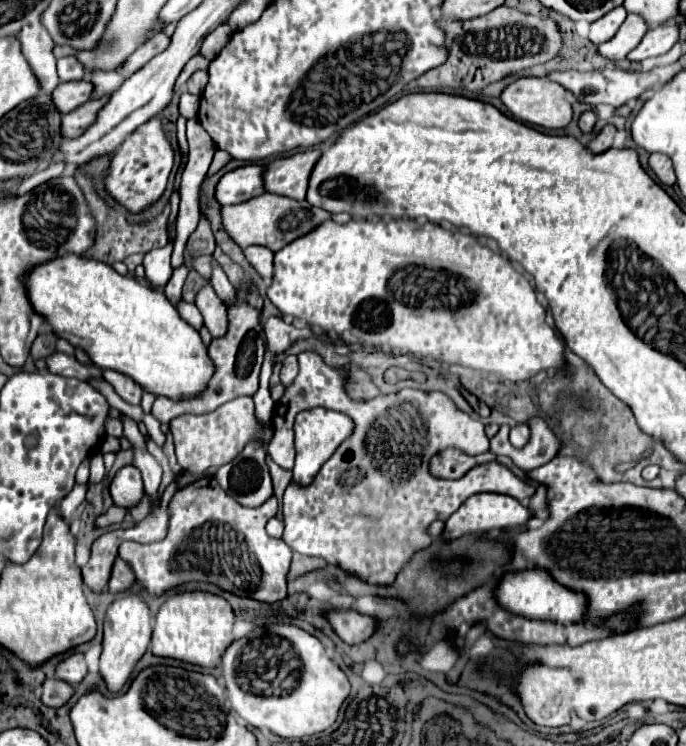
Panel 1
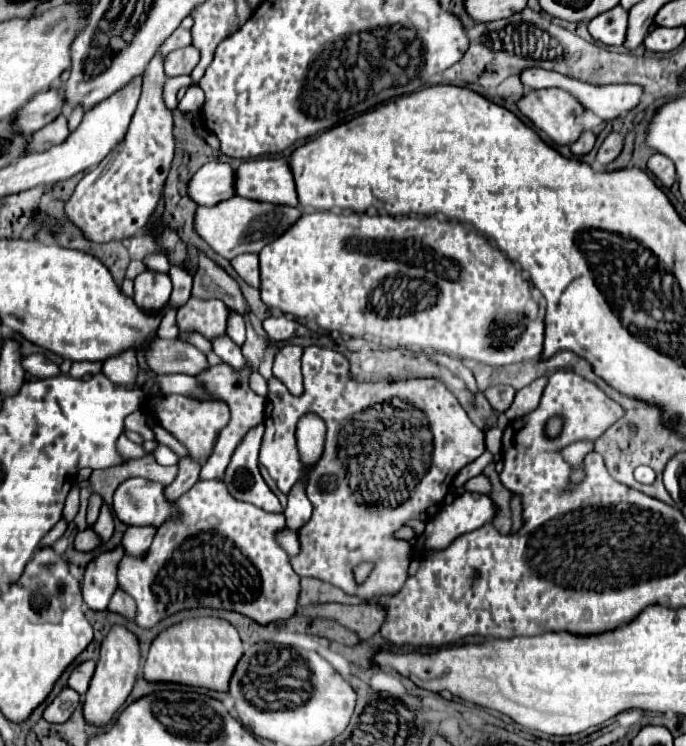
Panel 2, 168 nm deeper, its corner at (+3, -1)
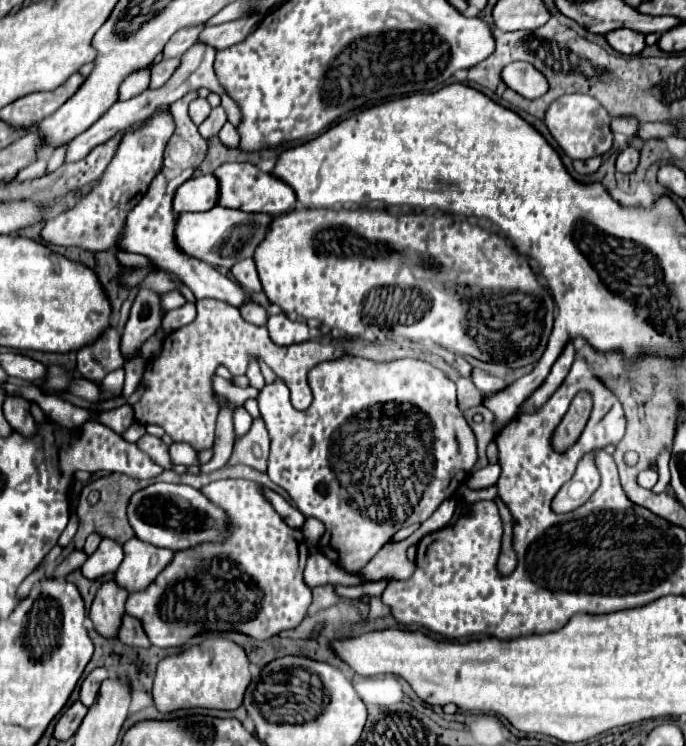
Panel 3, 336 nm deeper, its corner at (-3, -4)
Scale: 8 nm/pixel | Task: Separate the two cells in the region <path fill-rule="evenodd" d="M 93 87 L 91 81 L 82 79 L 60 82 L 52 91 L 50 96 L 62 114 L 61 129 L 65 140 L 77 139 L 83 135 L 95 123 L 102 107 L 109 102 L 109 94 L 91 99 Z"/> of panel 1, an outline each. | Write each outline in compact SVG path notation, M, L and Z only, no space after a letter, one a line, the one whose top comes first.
M85 79L60 82L50 96L59 113L64 115L88 102L91 99L93 87L92 82Z
M105 94L103 97L90 99L72 112L62 115L61 129L64 139L77 139L83 135L85 130L95 123L100 110L109 100L110 95Z

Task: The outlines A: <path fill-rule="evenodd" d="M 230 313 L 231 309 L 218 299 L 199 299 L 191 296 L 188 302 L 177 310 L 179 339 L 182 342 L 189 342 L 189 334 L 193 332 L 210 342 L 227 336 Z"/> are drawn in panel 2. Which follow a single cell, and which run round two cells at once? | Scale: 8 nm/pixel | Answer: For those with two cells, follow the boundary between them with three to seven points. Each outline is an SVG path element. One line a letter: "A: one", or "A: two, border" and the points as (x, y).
A: one

